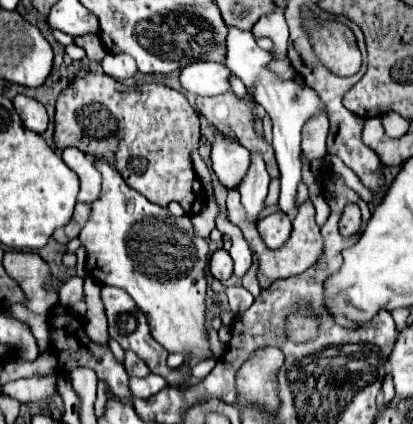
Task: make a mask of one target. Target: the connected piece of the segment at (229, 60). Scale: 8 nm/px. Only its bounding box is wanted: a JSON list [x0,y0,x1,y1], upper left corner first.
[226,27,326,213]

